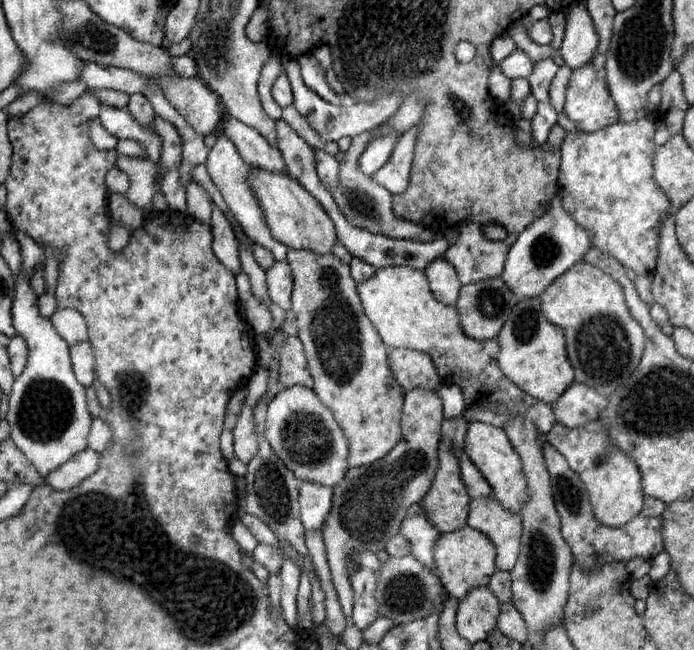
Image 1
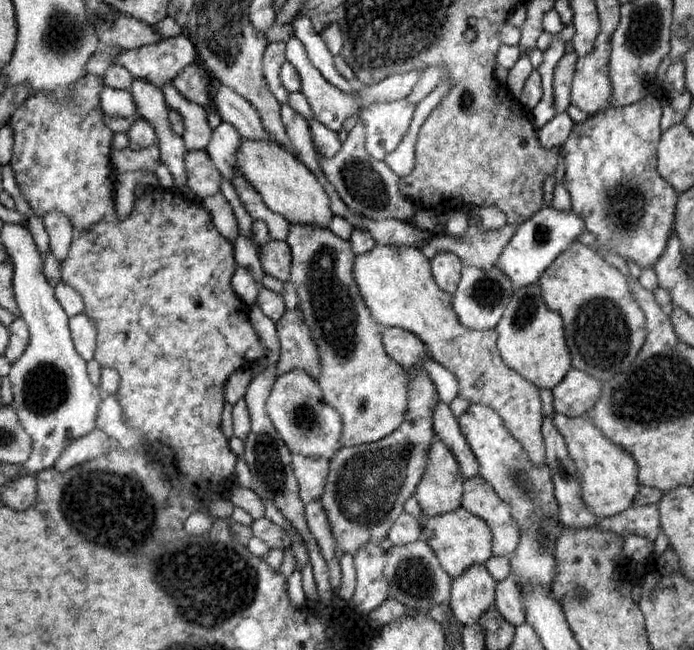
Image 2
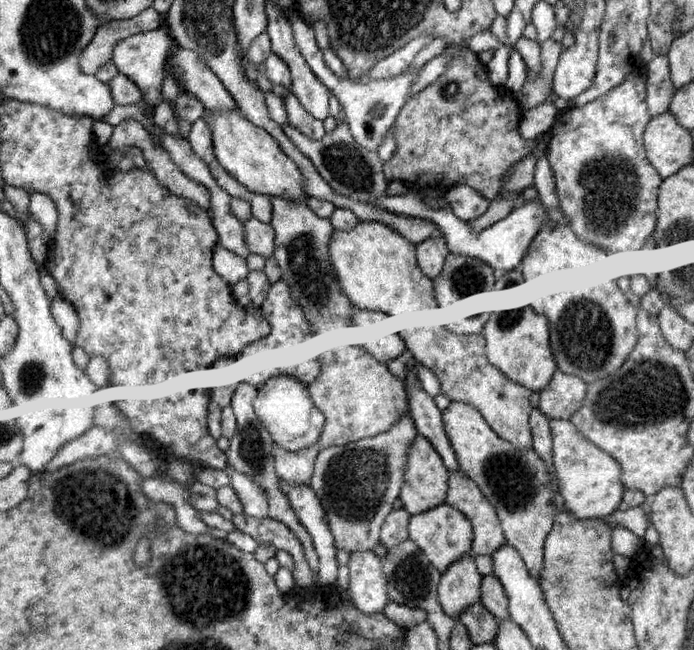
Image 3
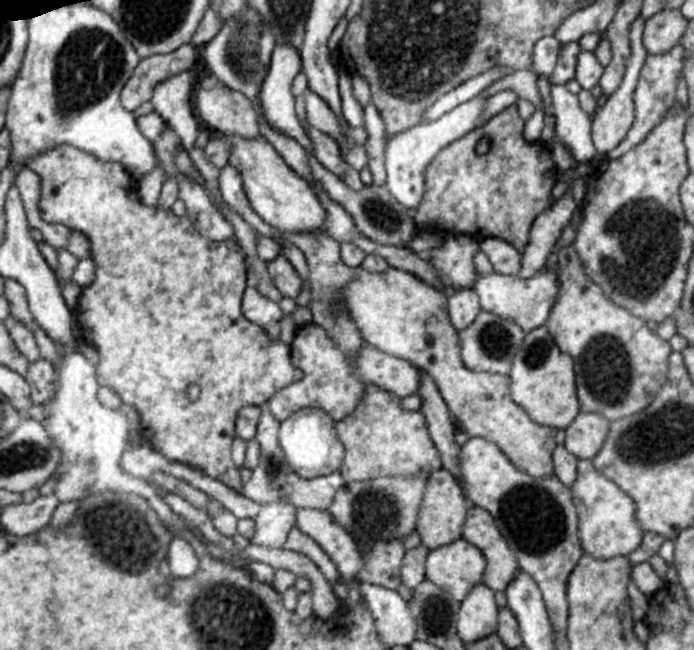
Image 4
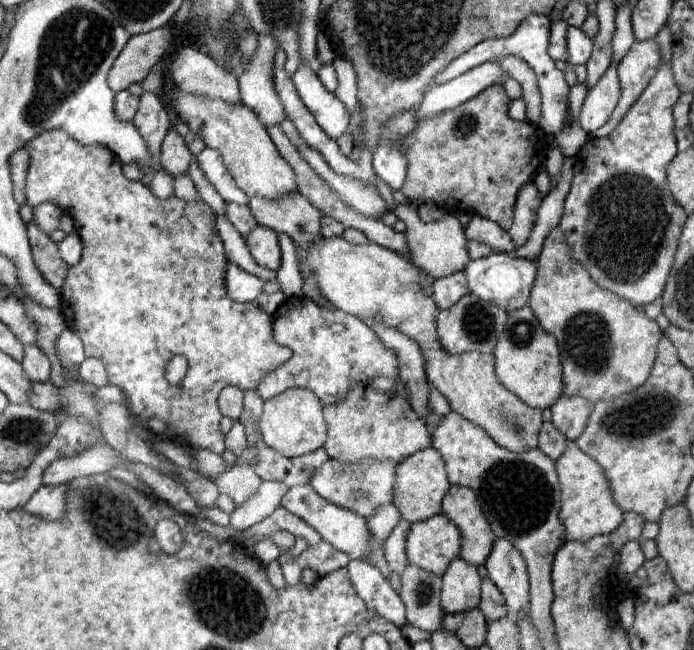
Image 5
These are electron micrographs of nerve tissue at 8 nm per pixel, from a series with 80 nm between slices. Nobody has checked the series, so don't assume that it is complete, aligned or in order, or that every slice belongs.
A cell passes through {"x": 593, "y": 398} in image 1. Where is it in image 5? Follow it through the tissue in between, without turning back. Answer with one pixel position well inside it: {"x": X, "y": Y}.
{"x": 569, "y": 415}

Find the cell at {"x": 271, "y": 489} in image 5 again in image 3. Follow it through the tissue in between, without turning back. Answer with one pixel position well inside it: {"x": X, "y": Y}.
{"x": 255, "y": 501}

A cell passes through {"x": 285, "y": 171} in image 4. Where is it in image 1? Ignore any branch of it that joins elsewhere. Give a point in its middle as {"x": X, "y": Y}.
{"x": 297, "y": 220}

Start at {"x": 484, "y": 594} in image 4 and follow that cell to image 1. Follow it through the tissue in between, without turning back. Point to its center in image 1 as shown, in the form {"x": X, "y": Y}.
{"x": 478, "y": 614}

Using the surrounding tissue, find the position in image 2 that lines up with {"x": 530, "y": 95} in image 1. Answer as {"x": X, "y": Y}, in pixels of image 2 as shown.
{"x": 533, "y": 78}

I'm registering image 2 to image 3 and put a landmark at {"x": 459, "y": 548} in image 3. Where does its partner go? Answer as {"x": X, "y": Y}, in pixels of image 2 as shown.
{"x": 471, "y": 550}

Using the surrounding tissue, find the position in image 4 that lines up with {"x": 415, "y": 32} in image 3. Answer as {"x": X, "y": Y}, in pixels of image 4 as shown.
{"x": 453, "y": 82}

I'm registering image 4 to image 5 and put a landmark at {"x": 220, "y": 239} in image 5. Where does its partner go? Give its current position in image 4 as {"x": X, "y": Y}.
{"x": 235, "y": 262}

